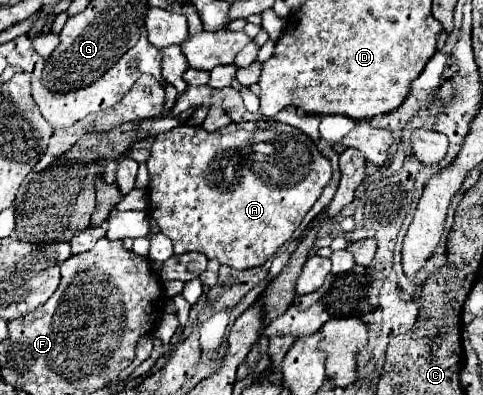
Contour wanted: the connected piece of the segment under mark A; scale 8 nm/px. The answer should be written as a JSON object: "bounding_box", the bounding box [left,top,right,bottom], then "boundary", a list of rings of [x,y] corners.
{"bounding_box":[145,120,331,270],"boundary":[[[275,120],[231,122],[217,132],[205,132],[201,126],[177,126],[155,136],[145,164],[149,170],[149,216],[157,222],[161,234],[173,240],[173,252],[201,252],[209,260],[219,260],[235,270],[261,266],[275,256],[331,180],[331,164],[313,140]]]}

